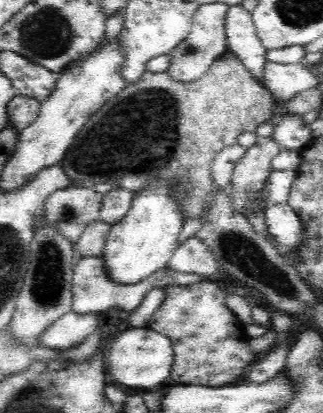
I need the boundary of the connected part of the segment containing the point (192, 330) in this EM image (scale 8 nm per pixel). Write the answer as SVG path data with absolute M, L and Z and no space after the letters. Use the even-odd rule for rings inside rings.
M201 280L188 288L168 286L166 300L150 320L150 328L168 336L176 350L170 378L180 385L222 387L241 384L249 369L259 362L261 354L252 346L232 308L226 302L226 292L208 280Z

